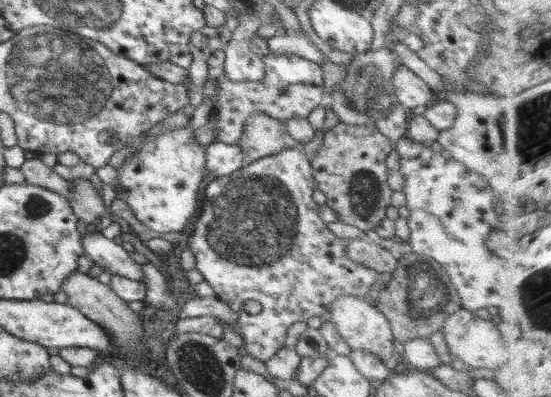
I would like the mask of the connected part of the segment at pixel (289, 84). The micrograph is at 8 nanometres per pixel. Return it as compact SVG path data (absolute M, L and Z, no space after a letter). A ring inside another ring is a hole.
M253 35L249 40L251 51L258 55L264 63L265 75L262 80L232 82L220 66L222 50L218 49L206 60L208 78L216 81L219 86L217 92L217 136L216 140L228 145L236 145L245 133L247 120L255 114L264 113L266 116L284 122L289 118L307 118L308 114L320 104L325 103L327 95L324 92L324 78L322 67L311 60L296 55L275 55L269 49L267 39Z

